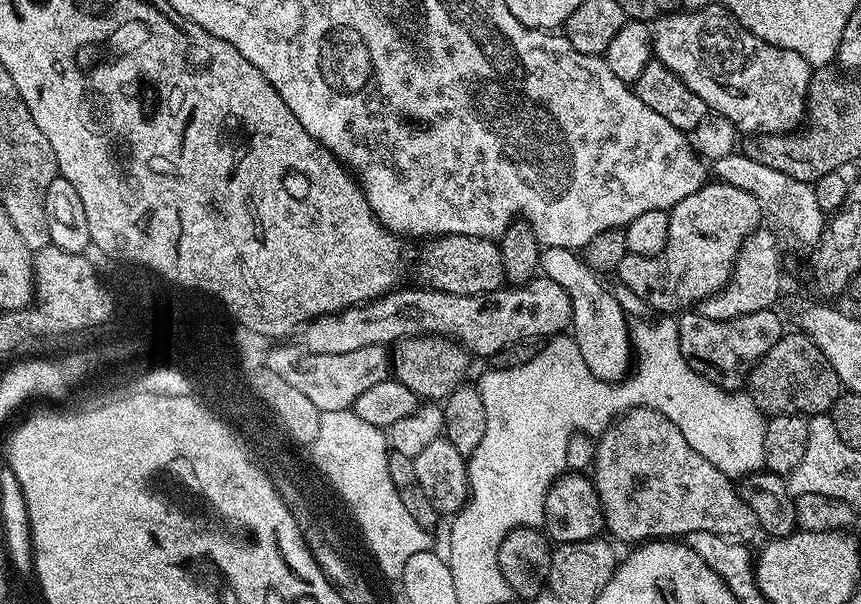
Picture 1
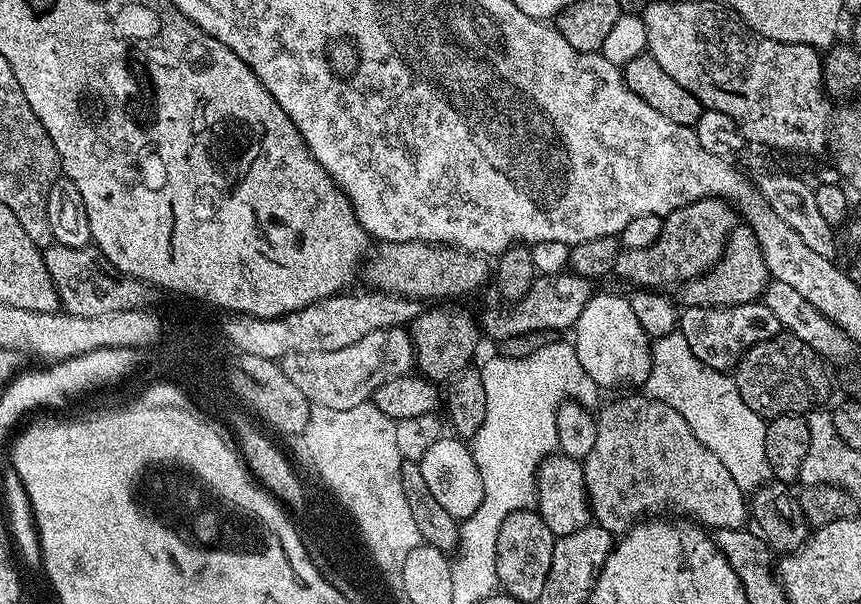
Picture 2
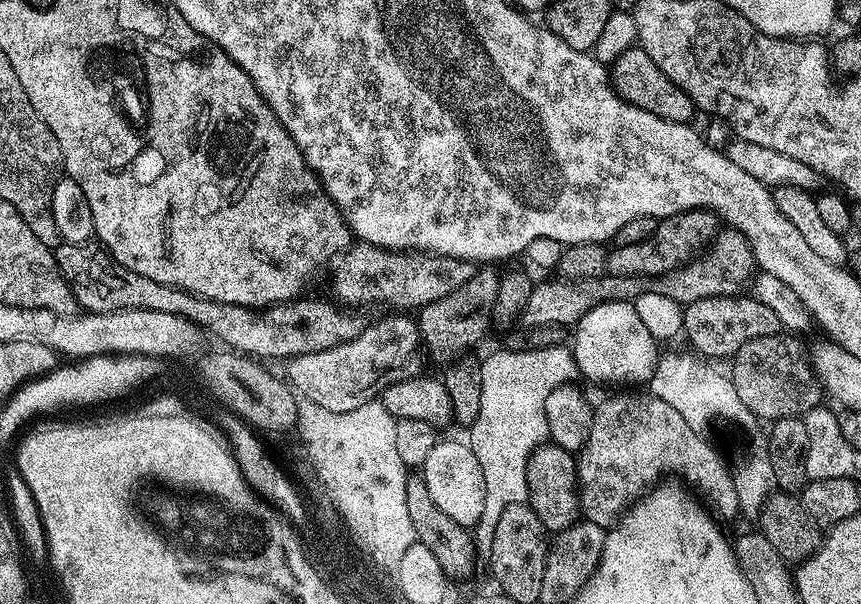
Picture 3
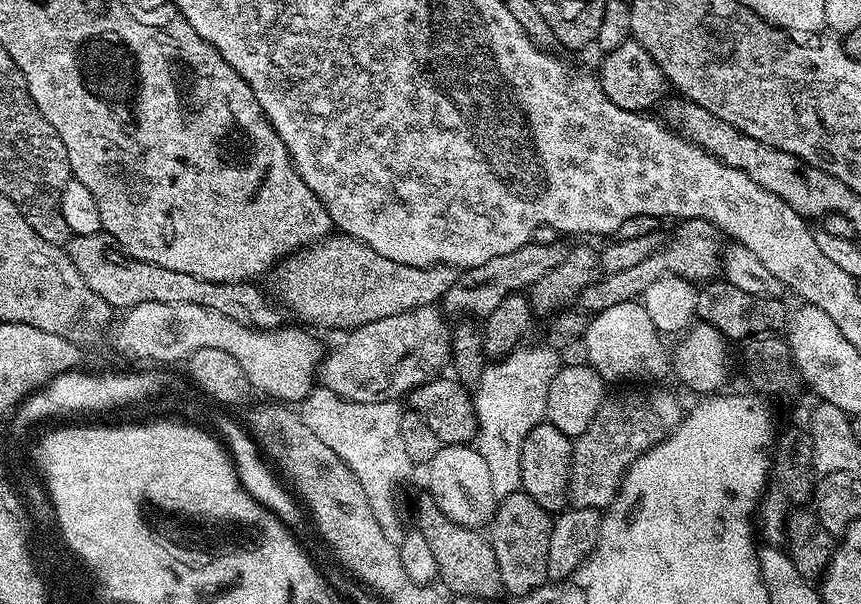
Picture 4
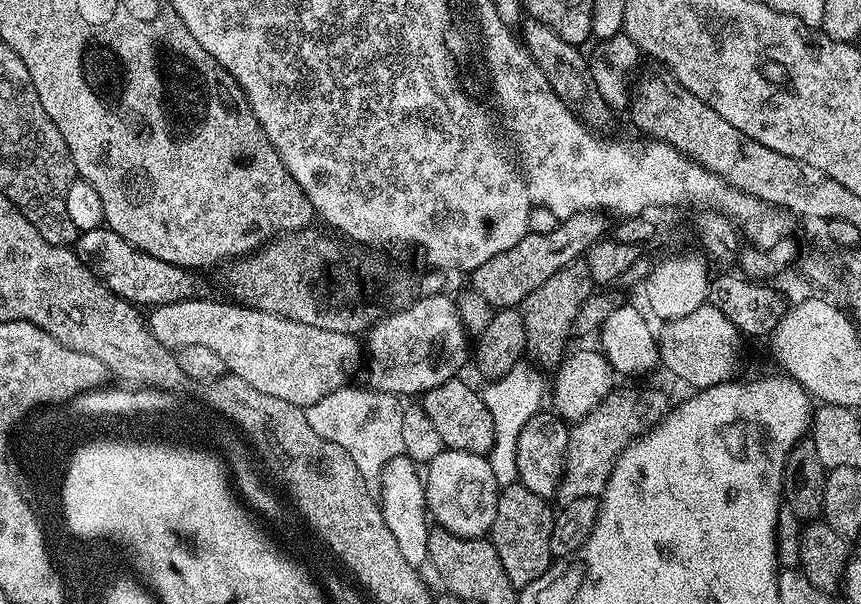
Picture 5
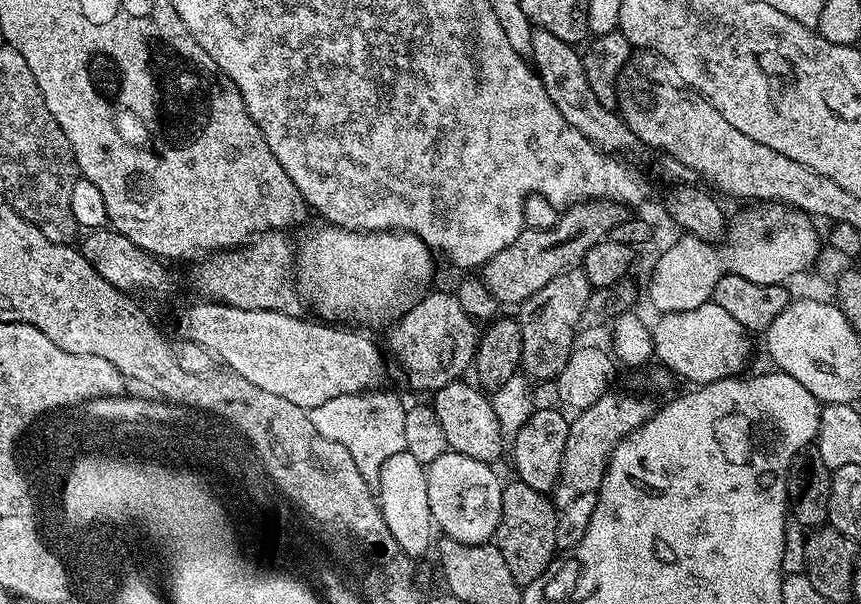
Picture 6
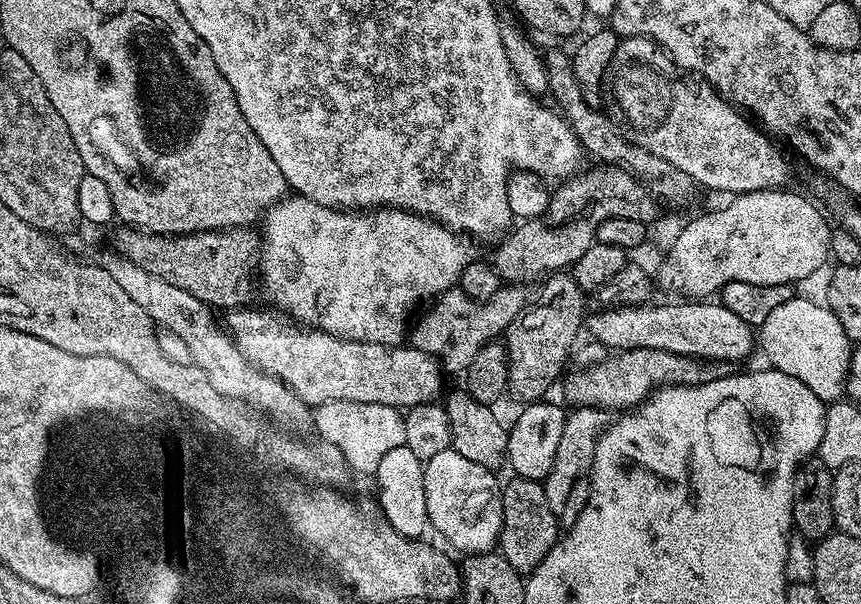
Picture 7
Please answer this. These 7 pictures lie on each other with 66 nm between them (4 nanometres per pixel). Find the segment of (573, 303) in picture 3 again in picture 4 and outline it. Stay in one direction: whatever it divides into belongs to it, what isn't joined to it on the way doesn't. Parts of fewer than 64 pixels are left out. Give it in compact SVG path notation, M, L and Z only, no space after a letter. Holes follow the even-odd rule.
M702 218L685 220L675 226L677 227L676 233L669 242L667 239L667 242L657 252L650 254L650 258L642 258L642 262L638 262L635 266L629 266L627 270L618 270L618 274L607 274L583 288L578 297L579 311L585 314L597 314L609 310L610 306L639 301L648 286L668 276L678 276L691 282L711 281L722 268L720 229Z

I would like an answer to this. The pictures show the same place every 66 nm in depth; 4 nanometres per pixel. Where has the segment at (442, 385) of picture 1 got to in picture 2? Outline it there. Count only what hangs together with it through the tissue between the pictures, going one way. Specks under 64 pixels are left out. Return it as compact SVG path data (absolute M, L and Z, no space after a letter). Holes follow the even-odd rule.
M432 306L421 311L411 325L412 345L416 348L416 363L419 375L433 382L447 382L473 363L472 355L482 341L482 328L464 308Z

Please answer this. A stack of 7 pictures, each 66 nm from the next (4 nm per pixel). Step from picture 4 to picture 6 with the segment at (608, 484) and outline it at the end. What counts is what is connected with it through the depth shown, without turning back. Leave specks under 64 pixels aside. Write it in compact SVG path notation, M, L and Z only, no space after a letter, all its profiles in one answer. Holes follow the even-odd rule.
M608 390L593 405L577 411L571 417L566 434L566 450L556 487L550 493L557 509L570 506L574 498L590 496L600 491L600 483L612 451L632 432L637 432L656 413L657 405L648 396L639 400L628 392Z

